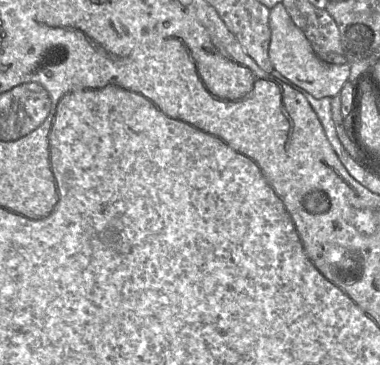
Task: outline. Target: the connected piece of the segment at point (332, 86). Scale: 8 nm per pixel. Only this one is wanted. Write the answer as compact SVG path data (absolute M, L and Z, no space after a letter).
M282 2L270 9L269 25L271 29L269 58L274 69L315 98L321 99L339 95L349 80L350 64L337 65L321 60L314 52L303 31L292 21Z

